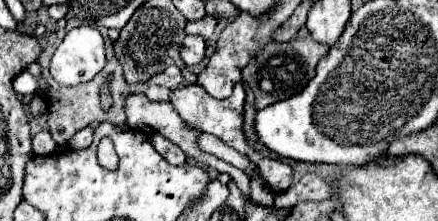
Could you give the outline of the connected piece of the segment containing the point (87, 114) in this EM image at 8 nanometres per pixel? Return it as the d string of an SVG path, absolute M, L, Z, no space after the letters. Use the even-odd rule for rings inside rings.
M71 18L68 20L68 24L66 24L64 30L56 30L56 32L52 32L52 34L48 36L48 44L46 44L46 48L42 50L42 54L40 54L38 60L36 60L36 62L40 64L42 78L44 78L46 84L48 84L48 90L46 90L46 102L48 102L48 128L50 128L50 134L52 134L52 138L56 140L58 146L64 146L64 144L74 136L74 132L78 132L78 130L84 128L84 126L92 126L92 124L100 124L100 122L124 124L124 122L126 122L124 100L128 98L128 94L132 94L132 92L144 92L144 90L146 90L148 86L152 86L152 84L166 86L166 88L172 88L172 90L174 90L174 88L178 88L178 86L182 84L182 80L184 80L182 74L180 74L180 70L178 70L176 66L168 66L168 70L162 70L160 74L152 76L148 82L144 82L144 84L136 84L136 86L128 86L128 84L124 82L122 66L118 64L118 60L116 60L116 56L114 56L112 40L108 38L106 28L104 28L104 26L99 26L99 31L101 32L101 35L104 36L104 42L106 42L106 66L104 66L104 70L101 70L96 76L94 76L94 80L90 80L90 82L86 82L86 84L72 86L72 88L68 88L68 86L60 86L56 80L52 80L52 76L50 76L50 72L48 72L48 58L52 58L52 54L56 52L60 40L64 38L64 34L66 34L68 30L72 30L72 28L76 28L80 25L81 23L78 18ZM106 82L110 84L112 94L114 94L114 104L112 104L112 108L110 108L108 112L102 110L102 104L100 104L100 98L98 98L98 88L100 88L102 84L106 84Z

